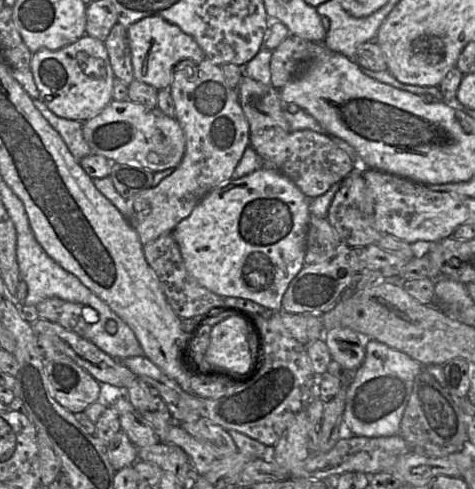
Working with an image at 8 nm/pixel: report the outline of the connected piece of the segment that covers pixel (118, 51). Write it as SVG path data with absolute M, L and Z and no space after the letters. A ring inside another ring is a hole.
M116 23L104 43L114 75L126 85L129 85L135 80L135 77L127 27Z

